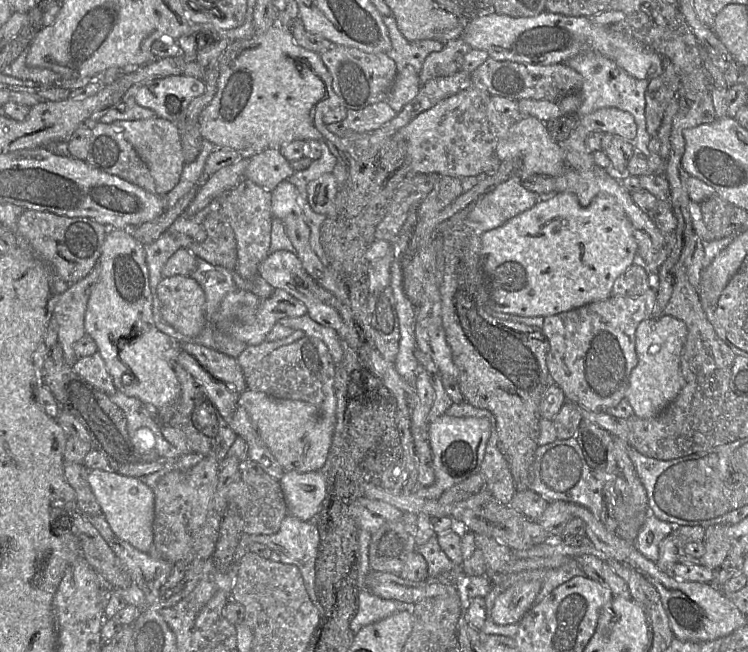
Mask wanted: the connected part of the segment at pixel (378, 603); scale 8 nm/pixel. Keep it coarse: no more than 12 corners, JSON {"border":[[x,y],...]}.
{"border":[[365,588],[350,623],[356,634],[364,626],[394,613],[411,611],[398,600],[382,599]]}

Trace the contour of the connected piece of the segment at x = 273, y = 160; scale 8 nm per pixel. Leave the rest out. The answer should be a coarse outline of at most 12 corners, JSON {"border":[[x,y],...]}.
{"border":[[279,149],[247,156],[244,178],[269,192],[294,174]]}

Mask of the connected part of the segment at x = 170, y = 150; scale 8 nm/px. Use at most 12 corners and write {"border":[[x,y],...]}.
{"border":[[159,117],[111,125],[168,194],[185,165],[180,130]]}

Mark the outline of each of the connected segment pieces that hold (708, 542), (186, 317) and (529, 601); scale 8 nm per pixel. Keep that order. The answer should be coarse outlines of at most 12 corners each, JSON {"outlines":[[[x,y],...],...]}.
{"outlines":[[[727,525],[706,528],[700,564],[722,565],[732,544]],[[191,276],[162,278],[163,320],[186,336],[206,325],[206,297]],[[541,581],[507,588],[494,602],[492,620],[518,623],[534,605]]]}

